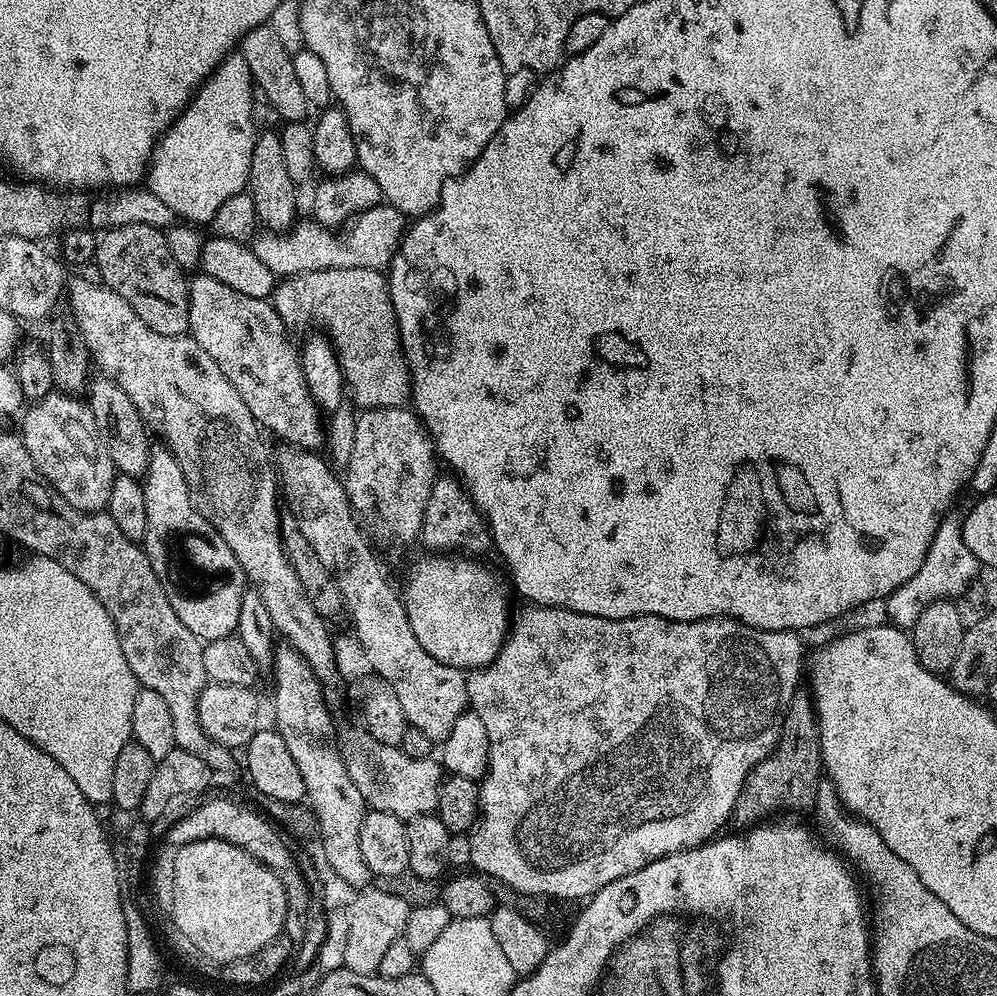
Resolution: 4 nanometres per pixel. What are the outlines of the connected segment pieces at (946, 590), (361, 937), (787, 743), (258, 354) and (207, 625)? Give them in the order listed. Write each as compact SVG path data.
M955 514L945 516L926 550L922 566L918 566L918 572L885 599L884 606L892 618L891 623L895 627L910 630L922 610L932 602L952 600L962 592L967 593L973 587L972 579L975 578L976 571L981 571L981 568L980 560L974 558L974 550L970 550L970 546L966 546L966 538L962 538L961 517Z
M369 886L357 891L352 905L347 905L349 929L346 937L343 967L354 970L354 974L367 976L379 973L382 957L395 940L401 939L406 930L406 922L413 907L397 895L383 893L377 886Z
M800 686L797 687L796 693L792 696L792 701L790 702L790 706L786 710L786 714L784 715L784 721L782 722L782 730L780 731L780 740L776 743L776 748L769 754L765 760L762 762L758 762L758 766L754 766L754 770L750 770L750 774L746 778L746 782L742 786L742 790L738 794L738 802L736 803L736 807L734 809L734 820L735 823L740 823L744 825L740 826L756 826L761 823L760 820L763 816L768 816L771 812L780 812L783 808L808 808L811 809L813 805L816 803L816 787L818 786L818 782L822 778L822 761L820 759L820 723L818 722L818 718L816 717L816 702L812 698L811 691L807 687Z
M203 274L194 275L188 281L188 305L190 306L190 322L188 323L188 332L192 339L198 342L198 346L202 346L202 350L206 350L206 354L210 354L210 358L214 358L214 362L218 362L218 370L222 370L222 374L226 374L226 378L230 378L230 386L234 386L234 390L238 390L238 394L242 394L242 402L246 402L250 414L260 425L265 433L273 432L278 439L284 440L285 445L295 446L300 450L316 450L325 443L326 440L326 424L322 417L322 410L316 404L316 399L310 394L310 390L306 386L306 378L302 374L302 366L300 365L300 354L297 345L292 345L288 341L289 333L286 331L282 318L276 312L276 307L268 300L262 298L250 298L246 294L238 294L238 290L230 290L230 286L218 282L218 278L210 278Z
M163 446L151 449L142 483L146 494L146 534L142 547L150 558L150 566L154 566L154 574L158 574L162 582L162 590L166 590L166 598L170 598L170 606L174 606L174 614L178 614L178 618L182 618L182 623L190 629L190 634L202 642L233 635L238 626L242 594L246 590L244 571L242 566L238 566L238 558L230 554L230 546L222 542L222 534L218 534L218 530L214 530L214 526L198 514L186 486L186 476L182 474L172 451Z

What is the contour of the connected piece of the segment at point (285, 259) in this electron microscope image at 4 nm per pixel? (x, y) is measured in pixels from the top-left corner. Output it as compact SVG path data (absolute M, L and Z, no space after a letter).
M387 202L375 204L373 208L361 212L343 231L324 228L311 218L303 220L281 233L261 231L261 236L256 241L251 241L250 247L254 254L258 254L258 259L263 264L270 266L277 278L298 276L302 272L317 272L327 268L387 269L400 248L400 240L406 231L406 217L393 204Z

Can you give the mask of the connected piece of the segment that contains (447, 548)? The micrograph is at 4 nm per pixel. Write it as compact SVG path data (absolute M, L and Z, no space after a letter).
M437 475L433 482L422 518L419 543L424 543L432 554L480 554L476 552L484 552L487 548L489 551L490 533L484 517L476 509L476 503L468 495L463 483L455 475L447 475Z

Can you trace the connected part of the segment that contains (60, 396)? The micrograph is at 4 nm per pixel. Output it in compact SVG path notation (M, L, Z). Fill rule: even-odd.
M49 390L23 416L18 435L48 485L58 490L58 494L62 494L62 498L66 498L66 502L78 510L105 511L110 498L110 486L114 484L118 473L88 404L79 395Z

